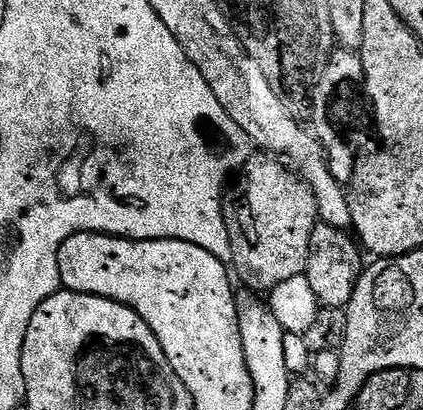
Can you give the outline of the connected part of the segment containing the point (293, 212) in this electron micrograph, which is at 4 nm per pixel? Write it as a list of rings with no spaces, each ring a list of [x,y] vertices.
[[[253,153],[249,161],[238,172],[239,180],[230,184],[223,196],[223,220],[229,229],[231,262],[234,274],[244,288],[256,293],[270,293],[277,285],[289,281],[289,277],[304,274],[309,257],[309,237],[320,222],[317,197],[313,189],[282,158],[270,153]]]

